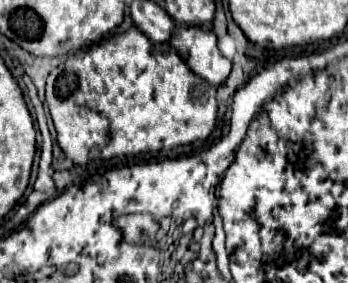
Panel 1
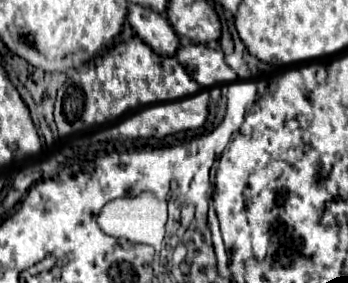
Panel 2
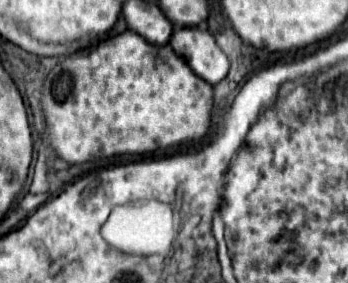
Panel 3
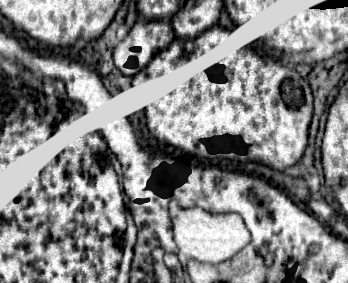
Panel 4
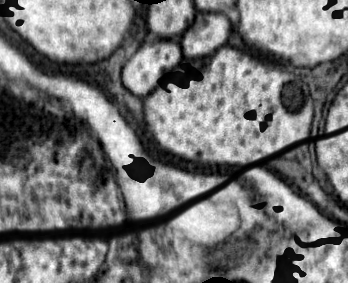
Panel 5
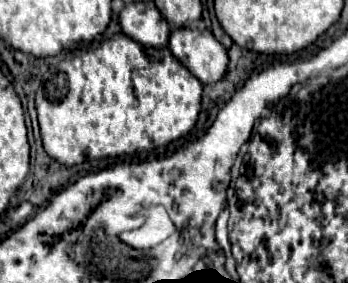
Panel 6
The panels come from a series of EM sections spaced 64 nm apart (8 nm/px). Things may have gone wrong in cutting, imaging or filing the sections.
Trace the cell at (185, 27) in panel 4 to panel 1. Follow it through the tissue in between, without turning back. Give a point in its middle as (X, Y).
(151, 19)

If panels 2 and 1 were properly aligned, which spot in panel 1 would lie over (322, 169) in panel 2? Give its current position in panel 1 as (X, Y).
(328, 182)

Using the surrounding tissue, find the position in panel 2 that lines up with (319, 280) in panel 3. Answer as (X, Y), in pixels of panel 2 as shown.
(316, 274)

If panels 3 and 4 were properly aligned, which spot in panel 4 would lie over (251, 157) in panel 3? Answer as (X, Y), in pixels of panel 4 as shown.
(100, 164)

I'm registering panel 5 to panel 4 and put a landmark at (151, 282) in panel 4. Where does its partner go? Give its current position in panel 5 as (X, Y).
(144, 262)

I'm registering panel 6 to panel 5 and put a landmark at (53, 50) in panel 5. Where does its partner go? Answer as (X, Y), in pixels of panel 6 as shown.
(296, 41)

